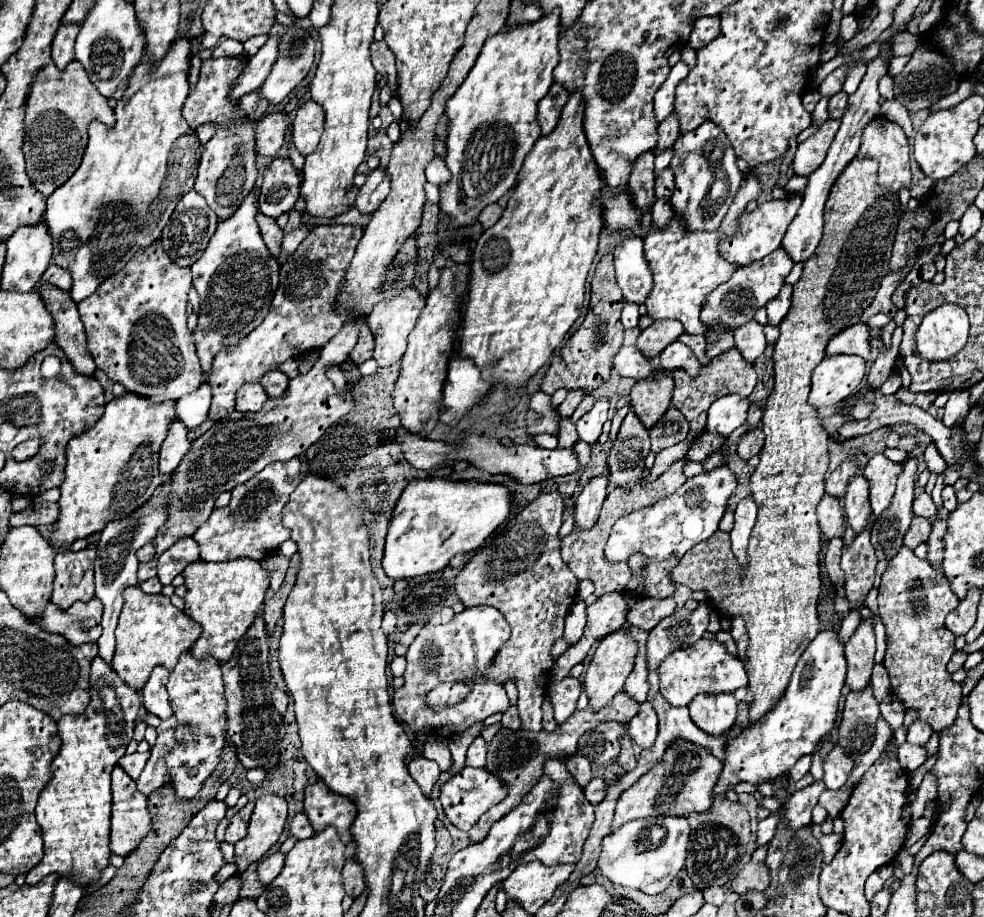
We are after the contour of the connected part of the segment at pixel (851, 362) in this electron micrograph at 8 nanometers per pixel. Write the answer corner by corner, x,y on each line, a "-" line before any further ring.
827,356
813,372
813,386
809,394
809,404
835,406
847,396
851,396
865,376
865,360
861,356

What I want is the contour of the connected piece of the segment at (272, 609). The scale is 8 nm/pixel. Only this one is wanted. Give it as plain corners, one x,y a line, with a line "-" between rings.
295,554
291,558
291,564
289,564
289,570
287,570
287,576
281,584
281,588
269,598
265,600
265,608
263,608
263,620
265,620
265,628
267,628
267,636
273,634
273,628
277,626
277,620
283,616
283,604
295,584
295,568
299,566
299,554

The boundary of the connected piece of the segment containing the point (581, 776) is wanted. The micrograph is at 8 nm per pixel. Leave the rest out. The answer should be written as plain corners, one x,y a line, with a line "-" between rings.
573,754
571,760
565,762
565,768
569,770
569,774
575,778
575,782
581,788
585,788
591,782
591,778
593,778
593,774
591,774
591,762
587,758
579,756
579,754

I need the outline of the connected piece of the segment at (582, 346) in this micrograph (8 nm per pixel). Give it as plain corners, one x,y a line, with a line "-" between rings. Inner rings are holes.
605,254
599,260
591,280
589,312
583,324
577,328
577,332
565,342
559,354
551,360
551,366
541,382
541,392
555,394
559,388
567,388
567,390
583,390
585,394
591,394
595,388
603,386
609,380
609,374
613,370
613,358
623,344
623,332
625,332
621,324
623,304
625,298
615,280
613,254

